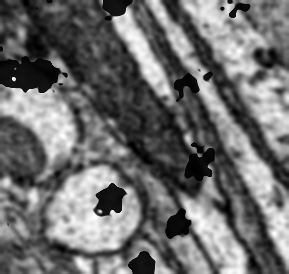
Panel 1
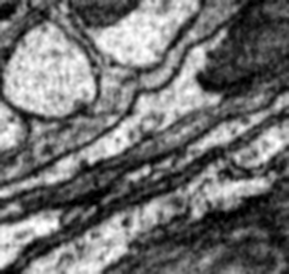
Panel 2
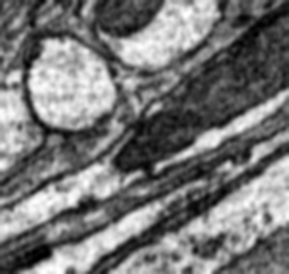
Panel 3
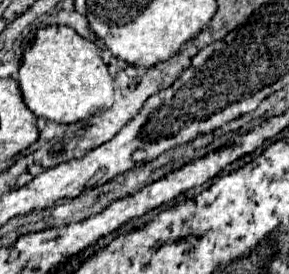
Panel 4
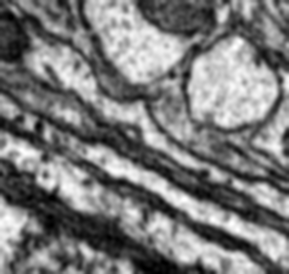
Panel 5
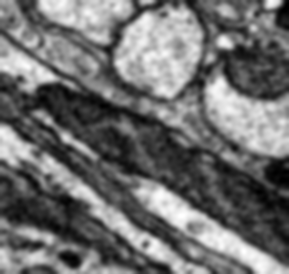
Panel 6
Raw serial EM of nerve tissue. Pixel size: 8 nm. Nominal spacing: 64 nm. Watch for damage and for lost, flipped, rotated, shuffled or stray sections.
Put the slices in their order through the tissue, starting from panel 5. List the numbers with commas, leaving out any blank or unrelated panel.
5, 2, 4, 3, 1, 6

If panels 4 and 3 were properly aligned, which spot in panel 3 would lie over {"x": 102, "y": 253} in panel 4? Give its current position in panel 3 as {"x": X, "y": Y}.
{"x": 106, "y": 261}

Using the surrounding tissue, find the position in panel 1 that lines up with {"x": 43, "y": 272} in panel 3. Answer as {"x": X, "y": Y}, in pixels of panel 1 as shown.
{"x": 279, "y": 239}

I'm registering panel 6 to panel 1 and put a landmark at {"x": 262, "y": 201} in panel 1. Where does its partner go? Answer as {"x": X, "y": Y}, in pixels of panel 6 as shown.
{"x": 11, "y": 128}

